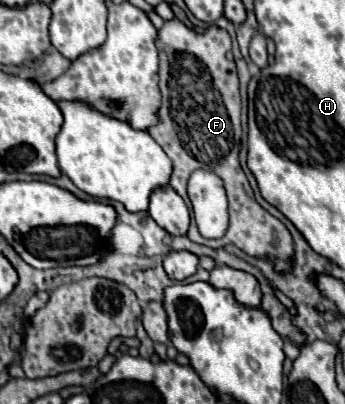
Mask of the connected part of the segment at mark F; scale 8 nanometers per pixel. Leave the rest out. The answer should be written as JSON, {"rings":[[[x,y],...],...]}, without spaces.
{"rings":[[[176,17],[172,21],[166,21],[160,29],[158,29],[158,37],[156,37],[156,49],[158,49],[158,57],[160,57],[160,69],[158,69],[158,85],[160,85],[160,93],[164,97],[162,105],[160,105],[160,125],[154,125],[152,129],[148,129],[148,133],[154,137],[154,141],[164,149],[164,153],[172,159],[172,177],[170,177],[170,185],[188,201],[186,195],[186,183],[192,171],[196,169],[206,169],[216,173],[226,187],[226,195],[228,195],[228,231],[224,237],[220,239],[204,239],[196,225],[194,219],[190,223],[188,229],[188,237],[196,243],[208,245],[208,247],[224,247],[226,243],[234,243],[236,247],[240,247],[242,251],[246,251],[248,255],[254,257],[264,257],[264,255],[272,255],[276,259],[276,269],[278,271],[288,271],[292,265],[292,235],[286,229],[286,225],[282,221],[278,221],[274,215],[270,215],[266,209],[262,209],[256,199],[254,199],[254,191],[238,163],[238,149],[240,149],[240,93],[238,93],[238,75],[236,75],[236,65],[232,61],[226,59],[226,51],[230,49],[230,35],[226,29],[220,29],[218,25],[208,27],[208,31],[204,35],[194,33],[192,29],[188,29],[182,21],[178,21]]]}

